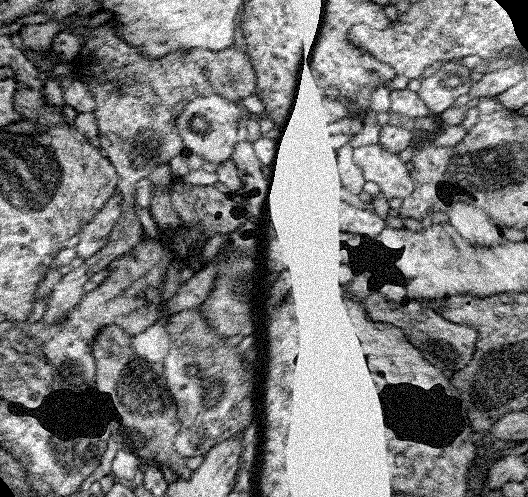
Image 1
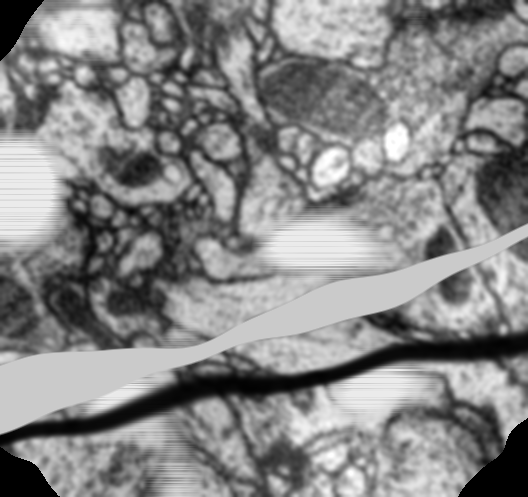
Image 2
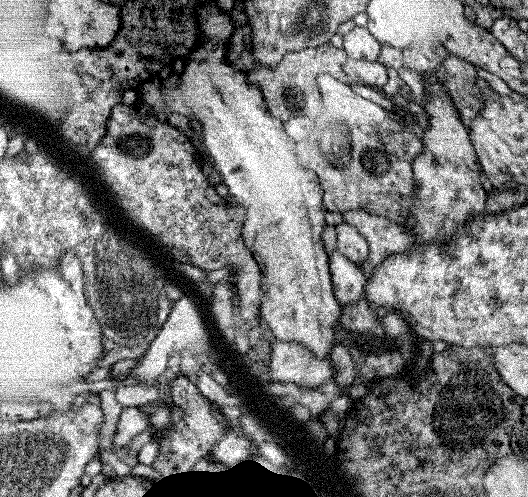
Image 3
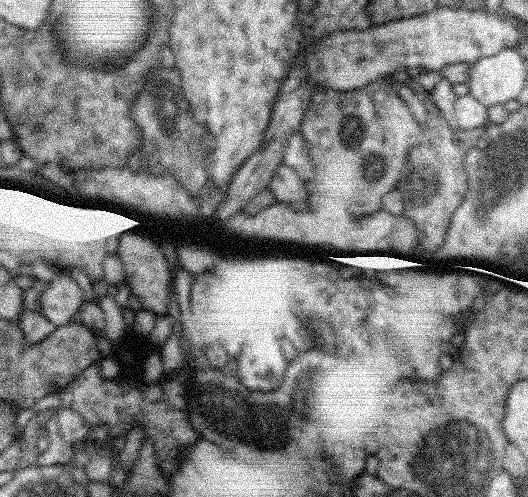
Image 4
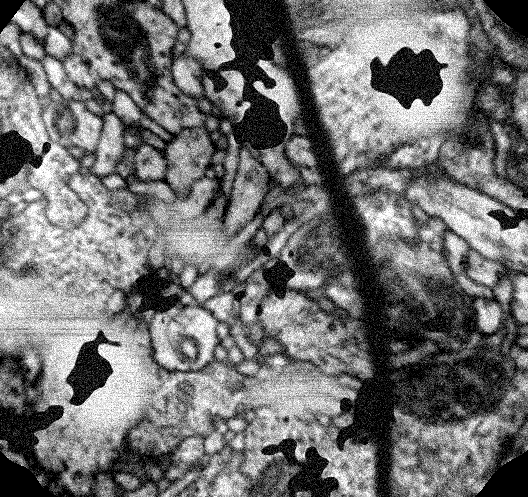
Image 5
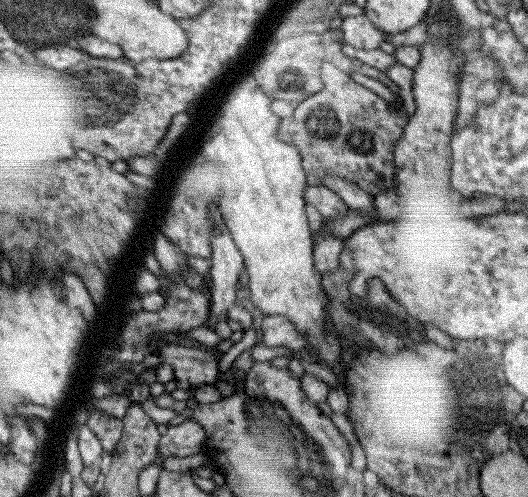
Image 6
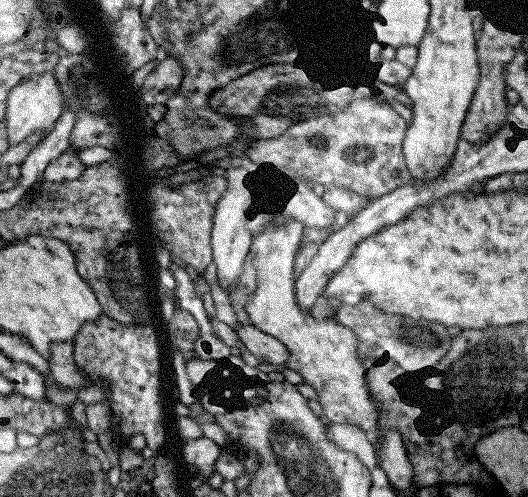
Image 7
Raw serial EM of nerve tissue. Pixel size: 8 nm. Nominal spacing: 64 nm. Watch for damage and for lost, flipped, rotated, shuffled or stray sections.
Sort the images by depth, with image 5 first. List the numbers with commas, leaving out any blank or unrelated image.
5, 1, 7, 4, 6, 3, 2

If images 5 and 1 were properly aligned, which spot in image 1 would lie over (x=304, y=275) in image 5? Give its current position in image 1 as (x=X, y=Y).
(x=223, y=260)

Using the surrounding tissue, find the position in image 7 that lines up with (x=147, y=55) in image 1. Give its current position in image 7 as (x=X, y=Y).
(x=54, y=239)

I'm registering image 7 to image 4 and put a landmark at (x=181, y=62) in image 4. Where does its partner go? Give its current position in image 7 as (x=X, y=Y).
(x=446, y=320)

